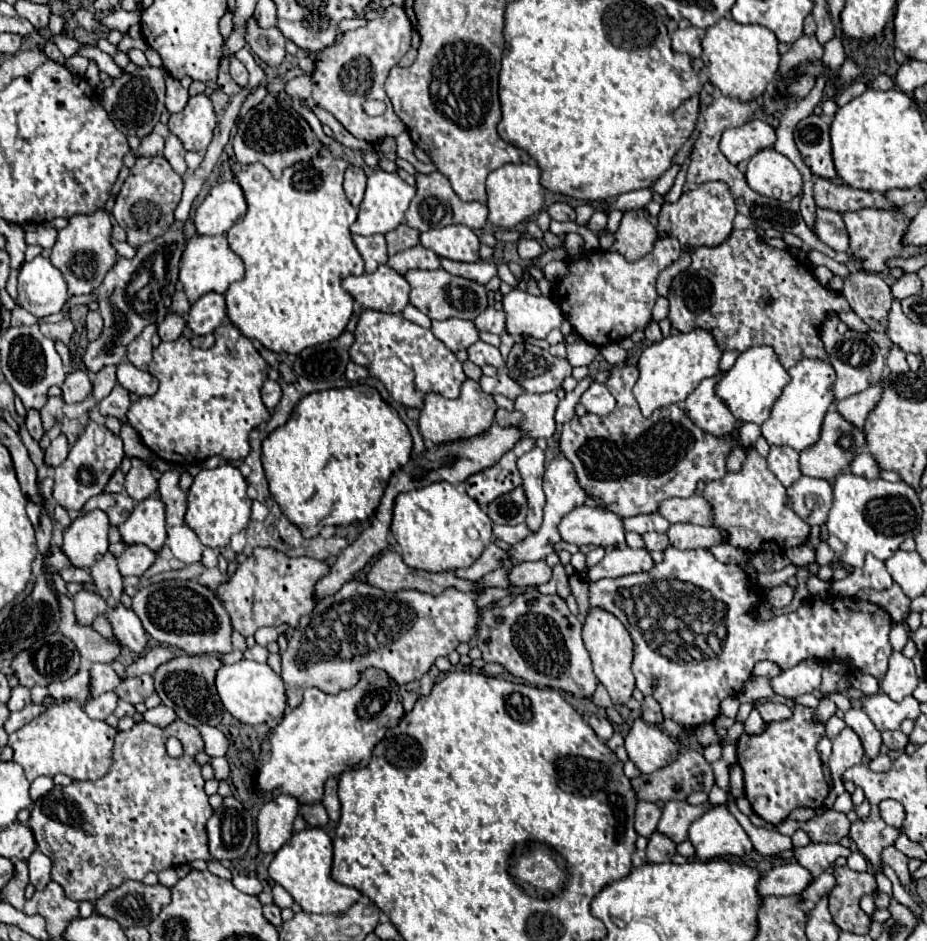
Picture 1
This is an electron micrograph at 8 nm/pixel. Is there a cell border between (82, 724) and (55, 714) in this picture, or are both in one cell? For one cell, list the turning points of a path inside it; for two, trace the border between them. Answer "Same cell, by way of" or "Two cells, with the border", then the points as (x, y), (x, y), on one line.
Same cell, by way of (69, 722)

